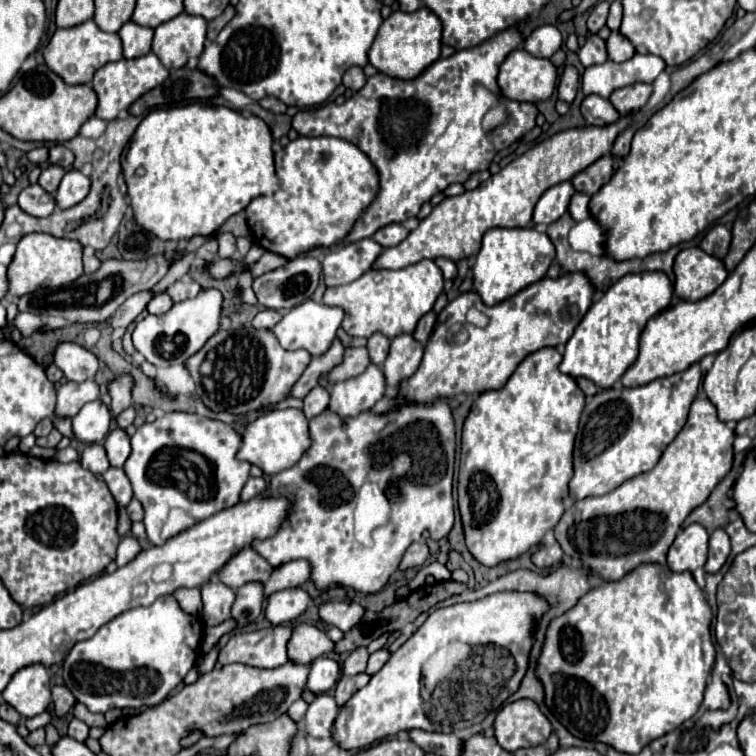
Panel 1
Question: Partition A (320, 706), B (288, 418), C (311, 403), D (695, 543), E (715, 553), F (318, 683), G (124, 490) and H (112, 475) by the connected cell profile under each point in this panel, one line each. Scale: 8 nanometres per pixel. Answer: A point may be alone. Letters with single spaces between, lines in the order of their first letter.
A
B
C
D
E
F
G H

